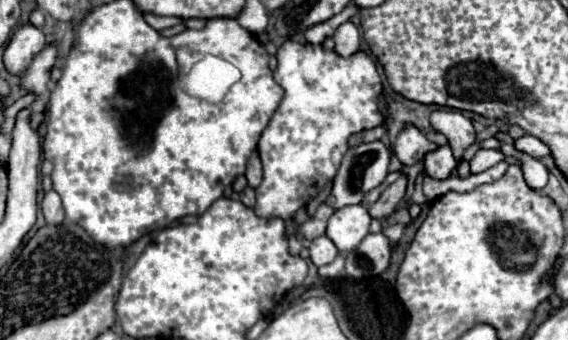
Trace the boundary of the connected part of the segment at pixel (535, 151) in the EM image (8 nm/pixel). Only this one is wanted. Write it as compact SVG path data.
M523 136L523 138L515 140L515 148L531 154L533 158L543 158L543 156L549 156L551 154L549 146L545 146L545 142L541 142L535 136Z

